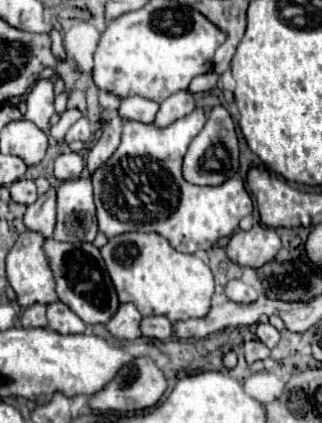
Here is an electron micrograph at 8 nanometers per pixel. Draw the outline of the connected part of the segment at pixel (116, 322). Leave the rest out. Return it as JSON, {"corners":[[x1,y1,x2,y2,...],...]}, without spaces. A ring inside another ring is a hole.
{"corners":[[122,304,116,316,112,318,112,322,106,324,106,328,118,340,136,340,142,336,140,320,142,320,142,314,134,304]]}

